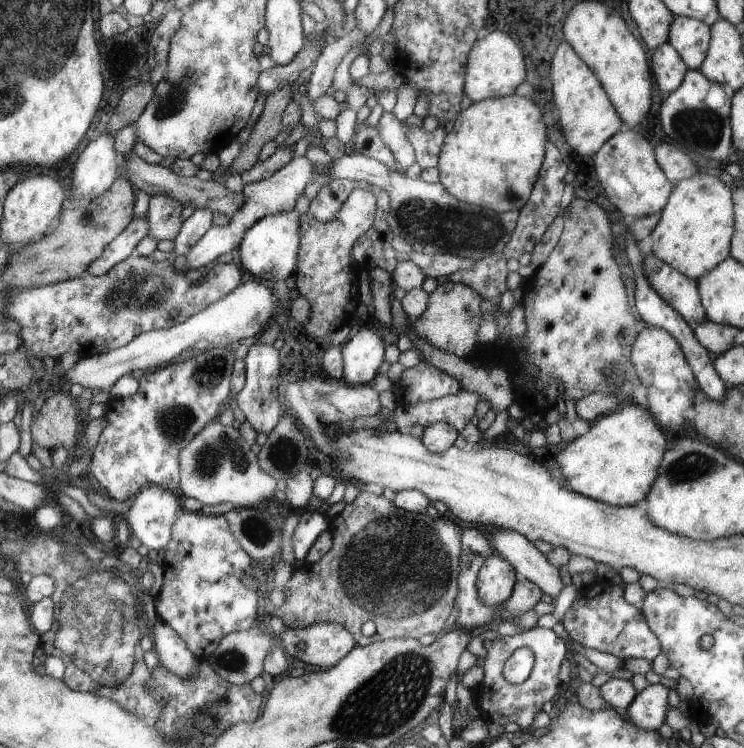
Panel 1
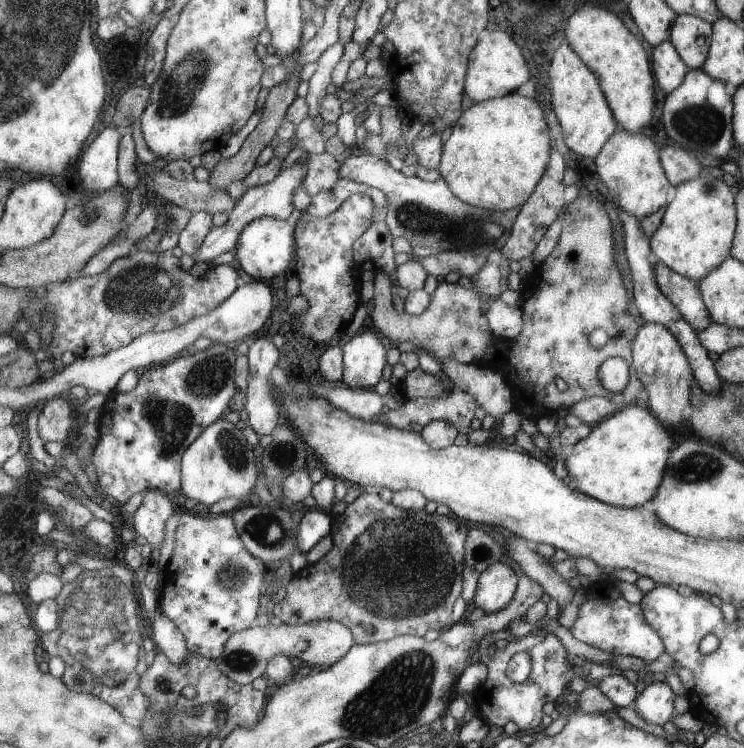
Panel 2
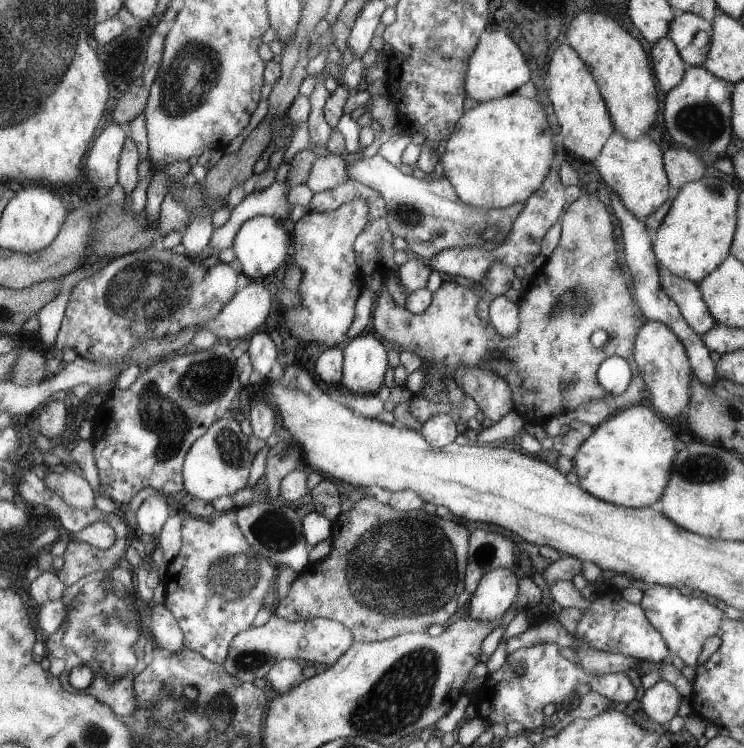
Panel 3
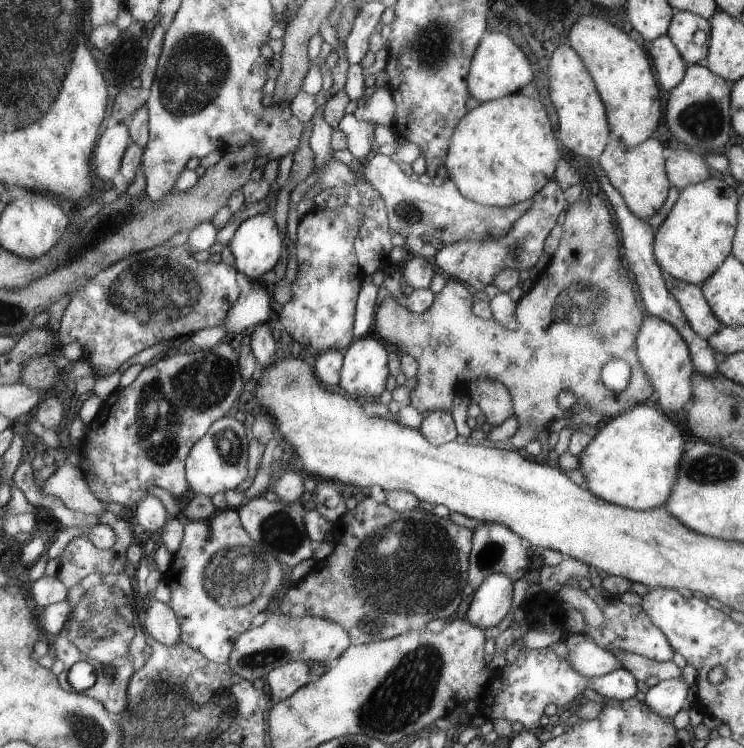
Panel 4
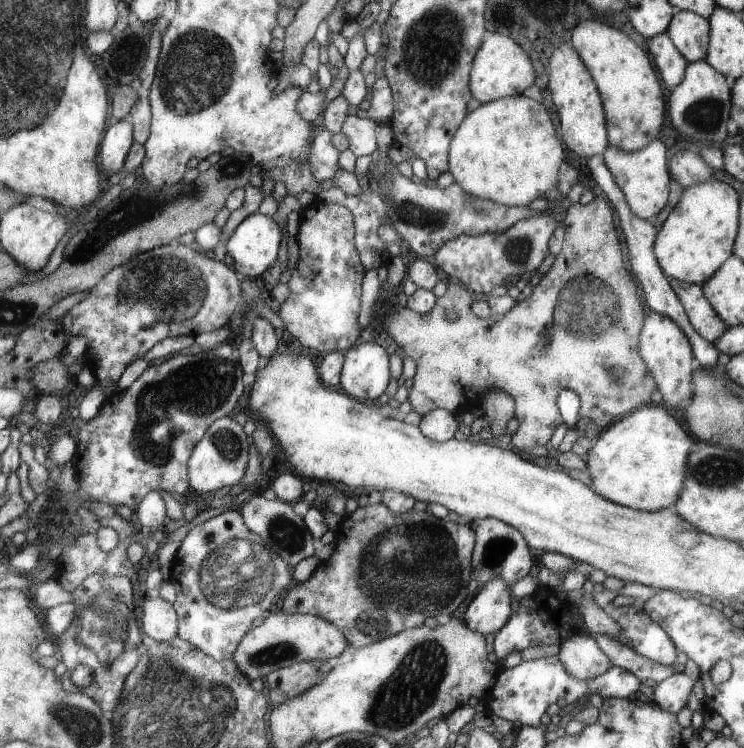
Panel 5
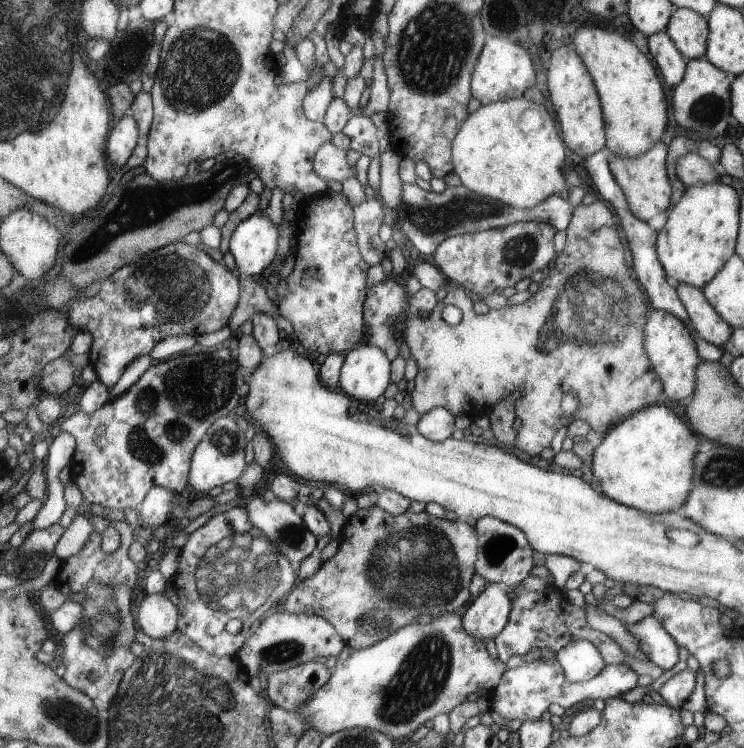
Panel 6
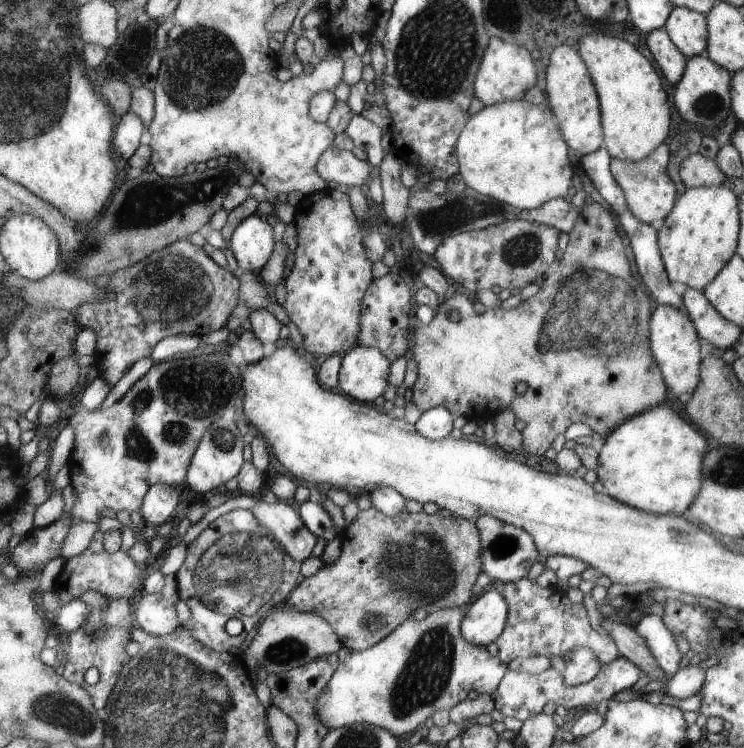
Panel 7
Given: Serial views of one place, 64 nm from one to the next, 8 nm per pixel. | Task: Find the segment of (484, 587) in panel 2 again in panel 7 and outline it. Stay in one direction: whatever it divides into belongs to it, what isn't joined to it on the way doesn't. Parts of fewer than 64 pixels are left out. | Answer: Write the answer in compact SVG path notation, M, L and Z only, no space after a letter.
M489 590L479 596L469 606L468 612L464 615L460 624L461 634L464 639L472 645L485 647L491 642L495 642L505 628L508 616L508 604L499 590Z

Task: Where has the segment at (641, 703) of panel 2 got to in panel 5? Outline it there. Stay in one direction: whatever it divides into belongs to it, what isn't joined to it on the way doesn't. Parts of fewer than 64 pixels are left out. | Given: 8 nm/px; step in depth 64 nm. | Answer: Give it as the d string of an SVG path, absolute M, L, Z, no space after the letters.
M673 673L658 682L653 689L653 701L659 708L674 715L686 706L687 696L691 692L693 682L687 674Z

